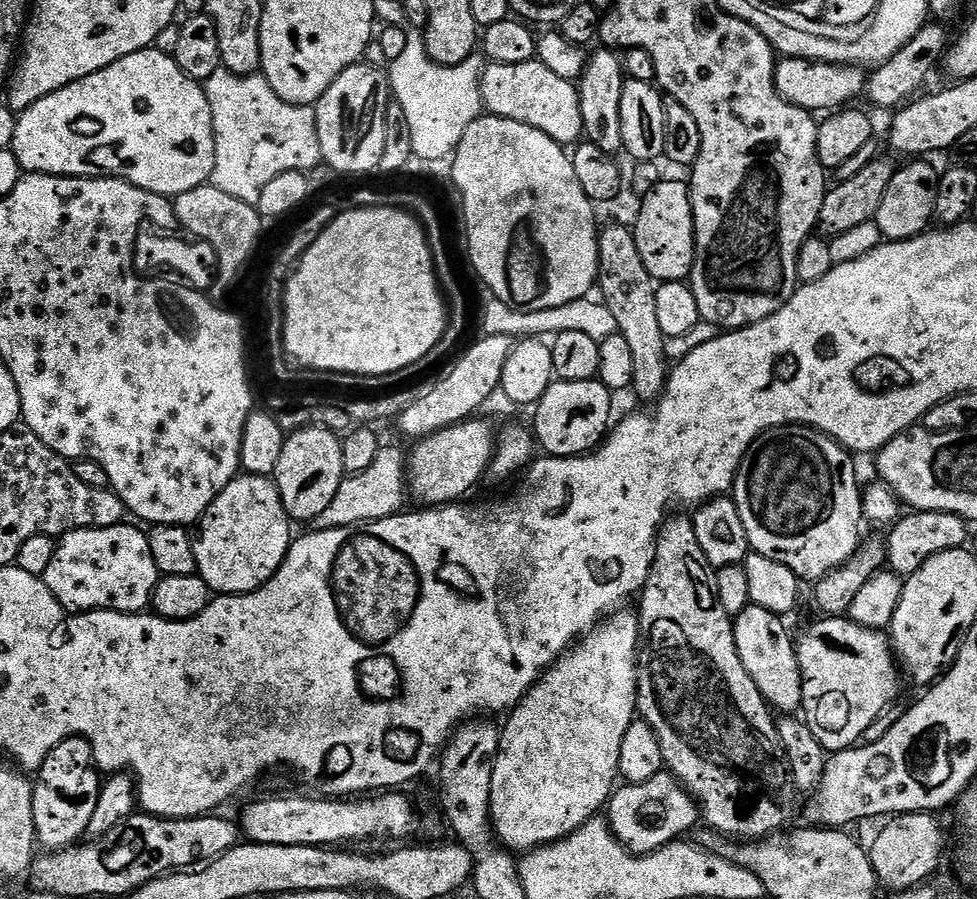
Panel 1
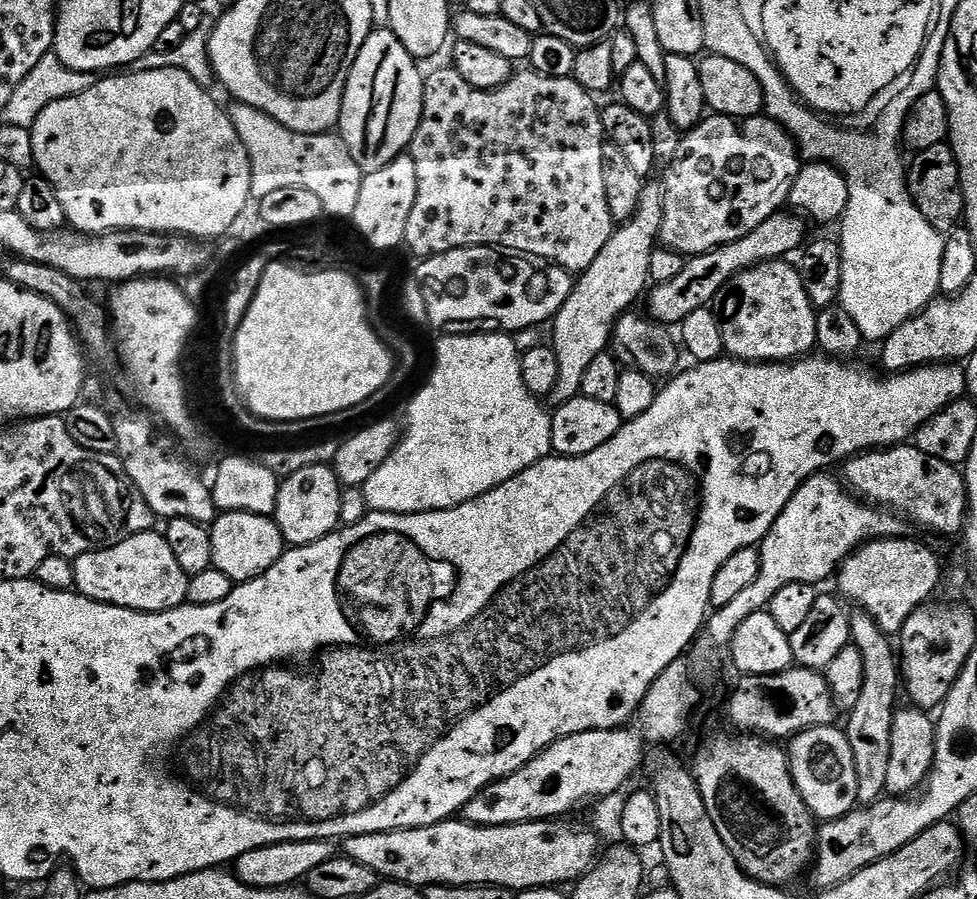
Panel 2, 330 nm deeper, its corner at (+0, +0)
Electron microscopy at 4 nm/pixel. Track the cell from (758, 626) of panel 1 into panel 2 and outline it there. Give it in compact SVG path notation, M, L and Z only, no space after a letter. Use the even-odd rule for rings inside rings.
M836 726L807 728L791 737L786 751L788 765L792 767L792 780L817 821L837 820L857 807L858 776L854 770L854 752L841 729L839 732Z

